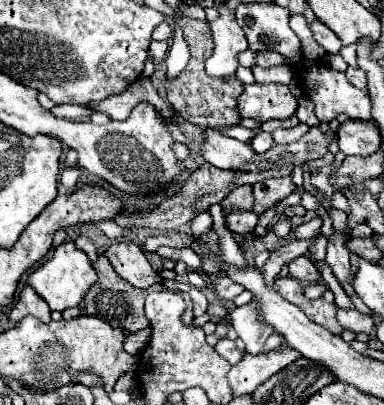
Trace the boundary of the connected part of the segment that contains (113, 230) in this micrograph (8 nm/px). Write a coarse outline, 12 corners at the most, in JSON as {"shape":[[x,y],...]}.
{"shape":[[103,221],[101,229],[109,239],[121,239],[123,229],[115,221]]}

